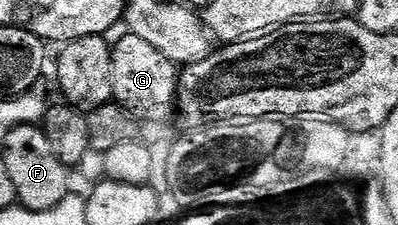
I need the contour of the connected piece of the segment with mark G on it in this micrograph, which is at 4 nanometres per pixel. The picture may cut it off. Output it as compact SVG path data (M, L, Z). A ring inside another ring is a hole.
M128 33L113 48L113 98L134 115L149 123L165 123L174 118L177 106L178 64L173 63L155 45L147 45L143 37L135 37Z

